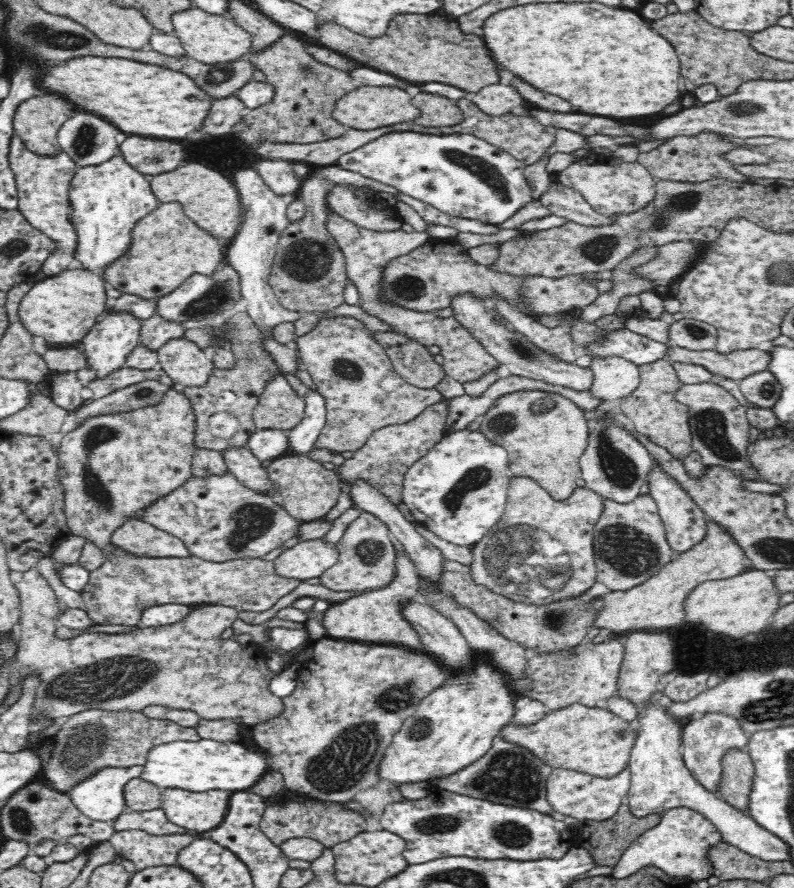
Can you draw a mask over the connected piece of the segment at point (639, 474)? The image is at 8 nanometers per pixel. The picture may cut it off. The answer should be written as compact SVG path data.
M615 406L609 407L608 420L596 420L593 432L589 433L586 450L579 460L581 477L585 487L597 492L604 501L614 500L620 504L628 504L640 496L642 486L648 480L649 472L656 464L641 442L638 442L626 429L615 424Z

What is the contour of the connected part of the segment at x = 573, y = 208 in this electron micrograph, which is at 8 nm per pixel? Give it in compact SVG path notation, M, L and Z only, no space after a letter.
M557 180L550 182L540 199L554 216L562 216L581 225L597 227L613 223L613 217L596 212L577 190Z

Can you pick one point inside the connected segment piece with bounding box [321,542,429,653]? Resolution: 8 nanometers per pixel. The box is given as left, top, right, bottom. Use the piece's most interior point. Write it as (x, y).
(376, 617)

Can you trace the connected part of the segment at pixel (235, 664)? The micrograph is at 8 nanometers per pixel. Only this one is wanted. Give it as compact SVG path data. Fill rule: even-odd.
M34 568L27 570L15 587L20 597L19 624L22 634L17 646L17 657L23 666L21 676L28 671L39 673L36 702L52 710L53 718L70 717L88 708L124 708L140 712L147 706L156 705L168 709L194 710L200 719L206 720L242 718L244 723L255 727L283 713L282 699L268 689L274 674L266 667L264 651L257 644L244 648L234 638L220 638L220 634L231 628L239 618L239 612L231 606L203 605L192 608L191 613L181 621L163 627L140 627L124 634L86 632L69 639L60 639L55 635L59 625L60 600L54 595L48 580Z

